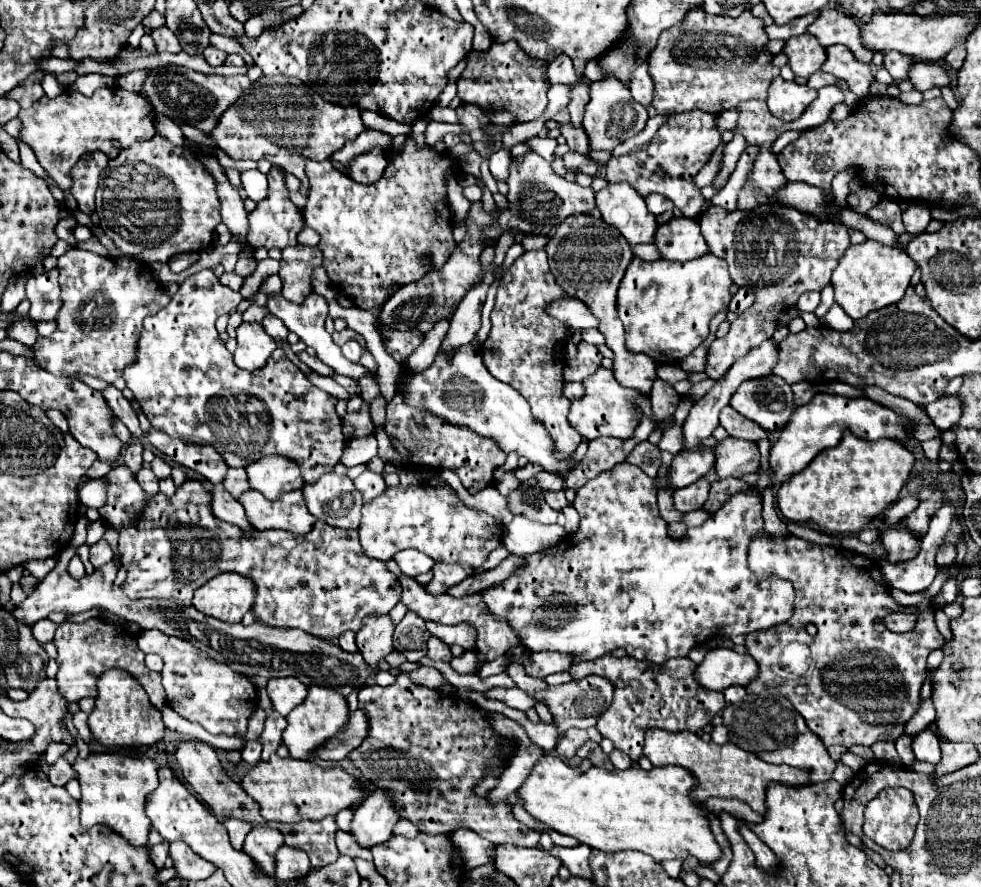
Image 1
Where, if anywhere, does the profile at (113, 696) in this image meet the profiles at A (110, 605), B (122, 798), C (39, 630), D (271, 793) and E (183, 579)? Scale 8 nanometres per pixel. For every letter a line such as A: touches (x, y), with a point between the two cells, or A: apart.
A: apart
B: touches (114, 748)
C: apart
D: apart
E: apart

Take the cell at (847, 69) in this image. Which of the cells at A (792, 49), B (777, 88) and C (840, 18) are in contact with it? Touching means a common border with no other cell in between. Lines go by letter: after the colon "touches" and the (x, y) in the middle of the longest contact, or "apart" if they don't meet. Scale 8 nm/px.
A: touches (825, 58)
B: apart
C: touches (851, 52)

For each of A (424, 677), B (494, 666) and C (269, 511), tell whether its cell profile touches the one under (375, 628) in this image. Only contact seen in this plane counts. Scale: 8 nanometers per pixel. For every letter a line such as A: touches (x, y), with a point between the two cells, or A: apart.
A: apart
B: apart
C: apart

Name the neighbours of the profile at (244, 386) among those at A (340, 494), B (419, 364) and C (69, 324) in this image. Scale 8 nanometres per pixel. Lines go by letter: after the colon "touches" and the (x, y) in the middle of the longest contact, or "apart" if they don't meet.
A: touches (319, 477)
B: apart
C: touches (141, 333)

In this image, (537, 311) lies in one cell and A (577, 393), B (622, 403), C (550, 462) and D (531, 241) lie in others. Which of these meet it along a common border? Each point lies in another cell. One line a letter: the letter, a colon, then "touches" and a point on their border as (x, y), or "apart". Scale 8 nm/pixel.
A: touches (566, 395)
B: touches (571, 424)
C: touches (528, 405)
D: touches (534, 249)

